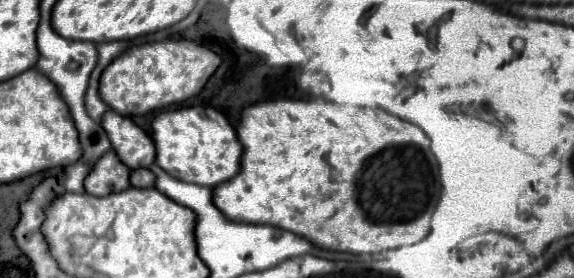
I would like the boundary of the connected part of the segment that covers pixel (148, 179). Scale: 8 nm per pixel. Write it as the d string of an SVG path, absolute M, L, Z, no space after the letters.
M139 168L131 172L131 184L135 188L153 188L155 186L155 174L147 168Z

